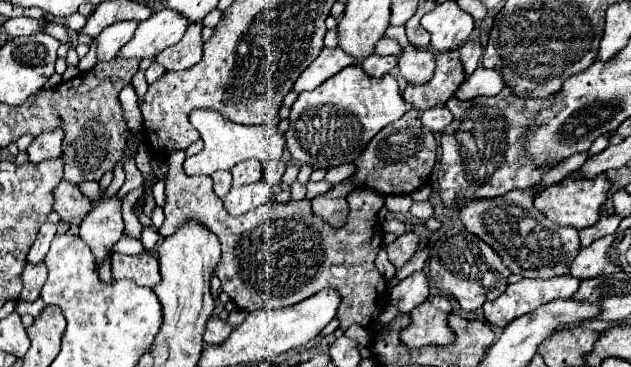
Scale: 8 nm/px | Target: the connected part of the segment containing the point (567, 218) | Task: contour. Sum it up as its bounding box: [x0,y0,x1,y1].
[534,173,610,229]

